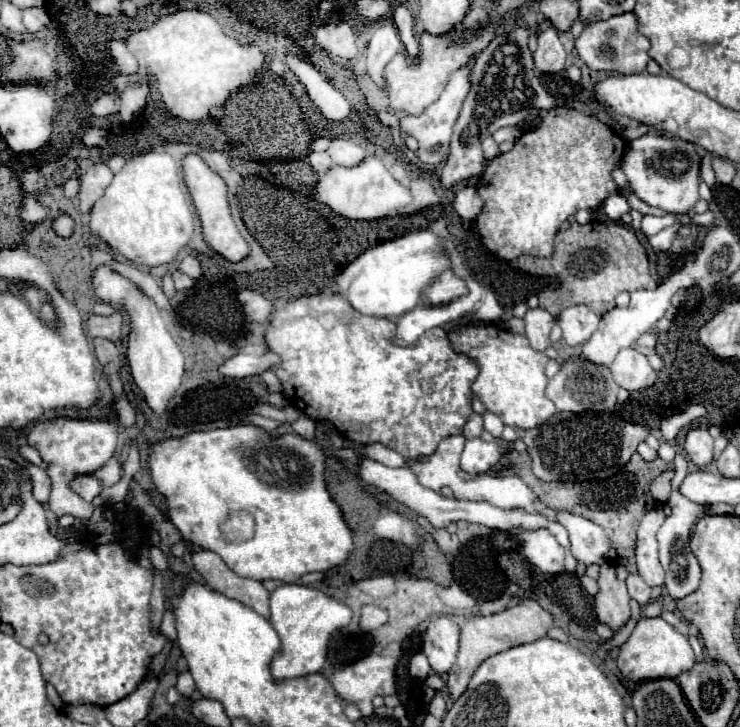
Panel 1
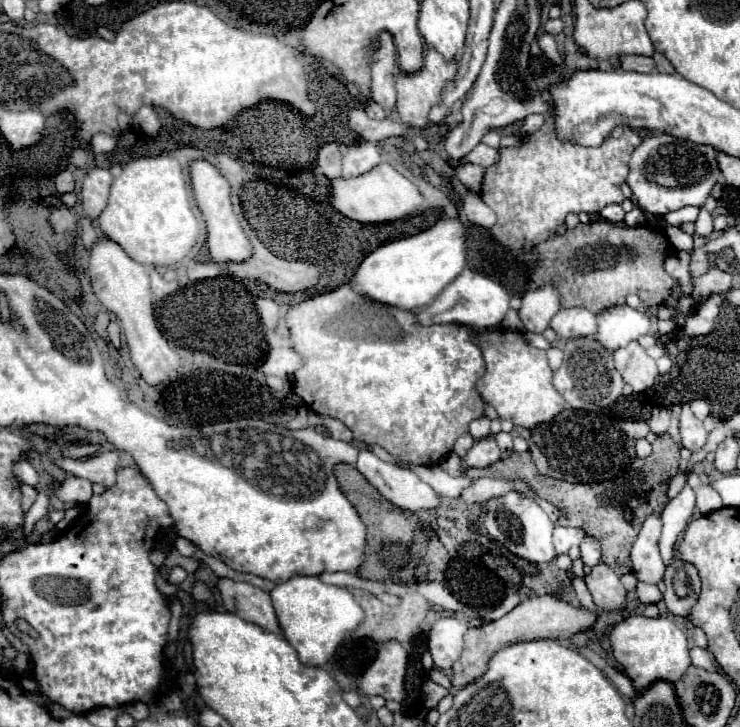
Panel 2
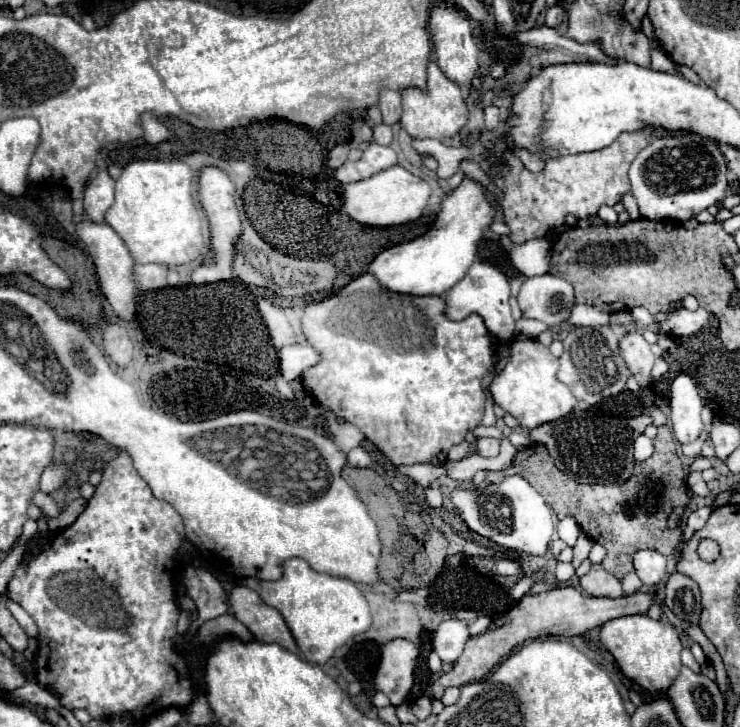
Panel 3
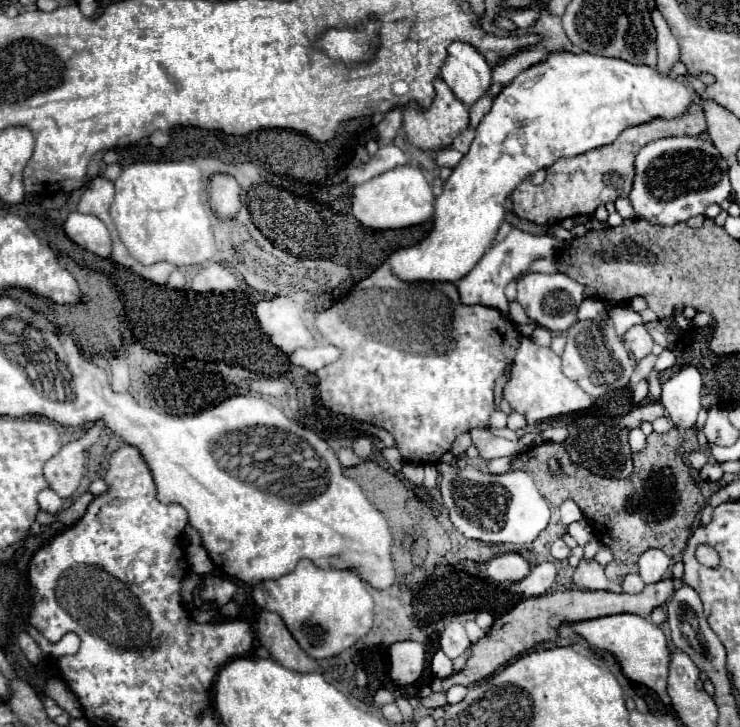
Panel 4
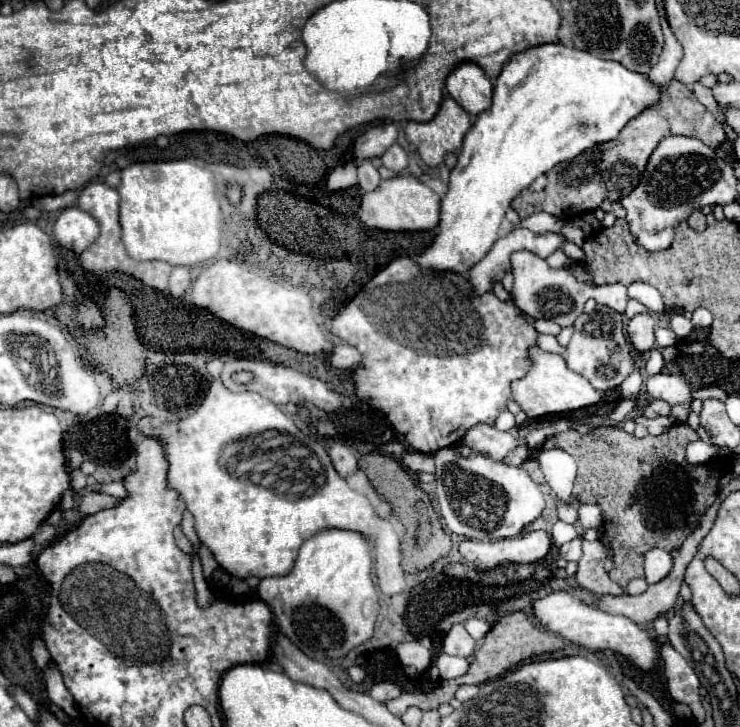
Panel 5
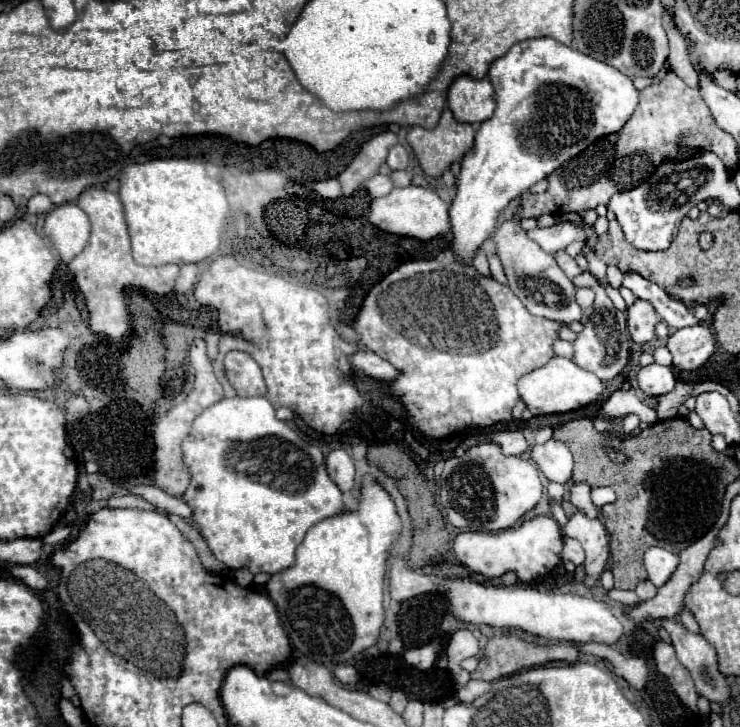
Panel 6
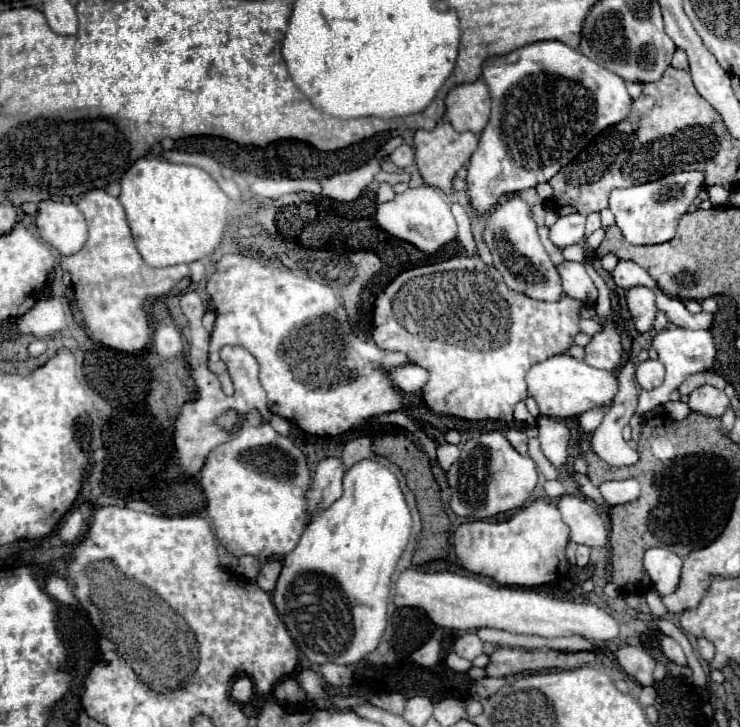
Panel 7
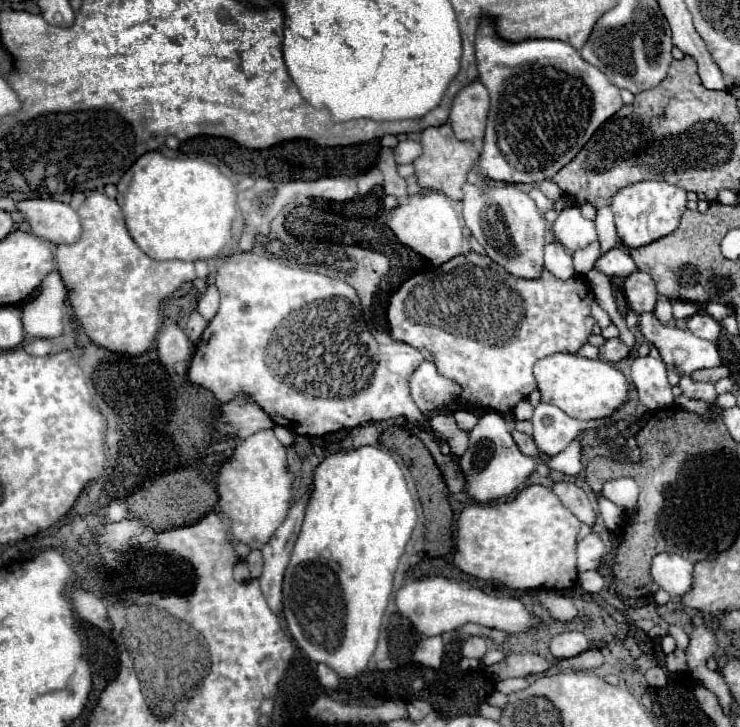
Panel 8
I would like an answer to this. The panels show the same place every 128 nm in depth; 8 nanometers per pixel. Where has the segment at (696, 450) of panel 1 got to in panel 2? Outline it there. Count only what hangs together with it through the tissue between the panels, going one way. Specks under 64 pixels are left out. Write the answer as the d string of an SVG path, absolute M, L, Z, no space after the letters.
M682 404L682 414L680 414L680 436L682 436L682 446L696 452L706 444L708 432L702 424L702 420L698 420L692 410L690 404Z

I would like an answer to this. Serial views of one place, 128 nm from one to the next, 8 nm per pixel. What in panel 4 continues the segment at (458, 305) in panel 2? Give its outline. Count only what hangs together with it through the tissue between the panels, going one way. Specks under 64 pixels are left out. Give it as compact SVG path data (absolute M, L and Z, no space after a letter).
M512 228L512 232L506 236L506 240L496 242L484 256L482 260L464 276L458 280L458 292L460 292L460 300L464 300L464 304L488 304L490 308L500 308L500 312L504 312L504 316L508 316L508 302L504 296L504 288L506 284L520 276L522 270L526 270L532 262L540 260L540 258L548 258L554 256L558 252L560 244L556 238L548 236L548 234L528 234L522 232L518 228Z

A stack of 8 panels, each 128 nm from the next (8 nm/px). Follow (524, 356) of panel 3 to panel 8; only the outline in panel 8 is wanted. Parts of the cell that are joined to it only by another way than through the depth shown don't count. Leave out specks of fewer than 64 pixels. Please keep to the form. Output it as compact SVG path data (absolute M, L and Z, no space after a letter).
M552 354L536 362L534 376L542 392L542 402L556 404L572 418L584 422L612 416L628 402L628 380L612 362L590 360L580 354Z

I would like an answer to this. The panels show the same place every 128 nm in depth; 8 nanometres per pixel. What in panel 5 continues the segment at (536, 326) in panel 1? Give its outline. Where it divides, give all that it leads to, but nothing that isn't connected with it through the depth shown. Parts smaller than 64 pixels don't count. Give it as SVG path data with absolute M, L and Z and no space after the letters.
M528 250L512 252L510 264L512 264L512 274L514 274L514 288L510 292L512 300L524 314L528 314L536 320L542 318L542 320L552 320L560 326L572 326L574 320L582 314L584 302L588 298L596 298L598 304L608 304L610 308L614 308L620 314L624 314L624 310L626 310L628 294L626 294L624 284L604 284L604 286L590 288L588 284L578 282L574 278L574 274L570 274L566 268L550 268L544 258L536 256L534 252L528 252Z

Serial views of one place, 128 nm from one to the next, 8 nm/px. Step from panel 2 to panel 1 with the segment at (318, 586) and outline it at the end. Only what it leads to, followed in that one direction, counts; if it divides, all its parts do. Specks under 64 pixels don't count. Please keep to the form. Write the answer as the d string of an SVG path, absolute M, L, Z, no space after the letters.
M282 584L270 594L270 622L280 636L282 652L272 662L272 676L276 680L296 678L318 672L326 662L328 642L332 632L348 626L352 610L322 590L302 584Z

